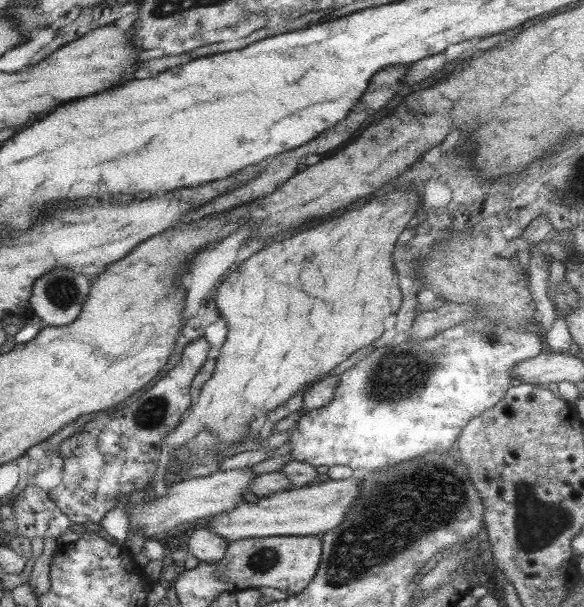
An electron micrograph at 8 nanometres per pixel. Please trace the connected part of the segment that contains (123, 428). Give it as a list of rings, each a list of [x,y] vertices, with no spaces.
[[[203,338],[191,340],[187,346],[181,350],[180,361],[169,370],[163,379],[160,379],[141,394],[136,395],[127,403],[127,407],[115,407],[107,411],[109,415],[95,415],[91,421],[87,421],[78,432],[69,435],[58,445],[56,454],[62,459],[62,479],[49,492],[47,497],[50,501],[68,518],[73,525],[85,524],[87,522],[100,524],[101,519],[117,505],[116,499],[119,494],[126,497],[132,491],[146,490],[150,487],[152,474],[157,467],[160,444],[167,435],[173,431],[181,413],[189,407],[191,398],[190,381],[198,373],[199,368],[207,357],[209,342]]]

